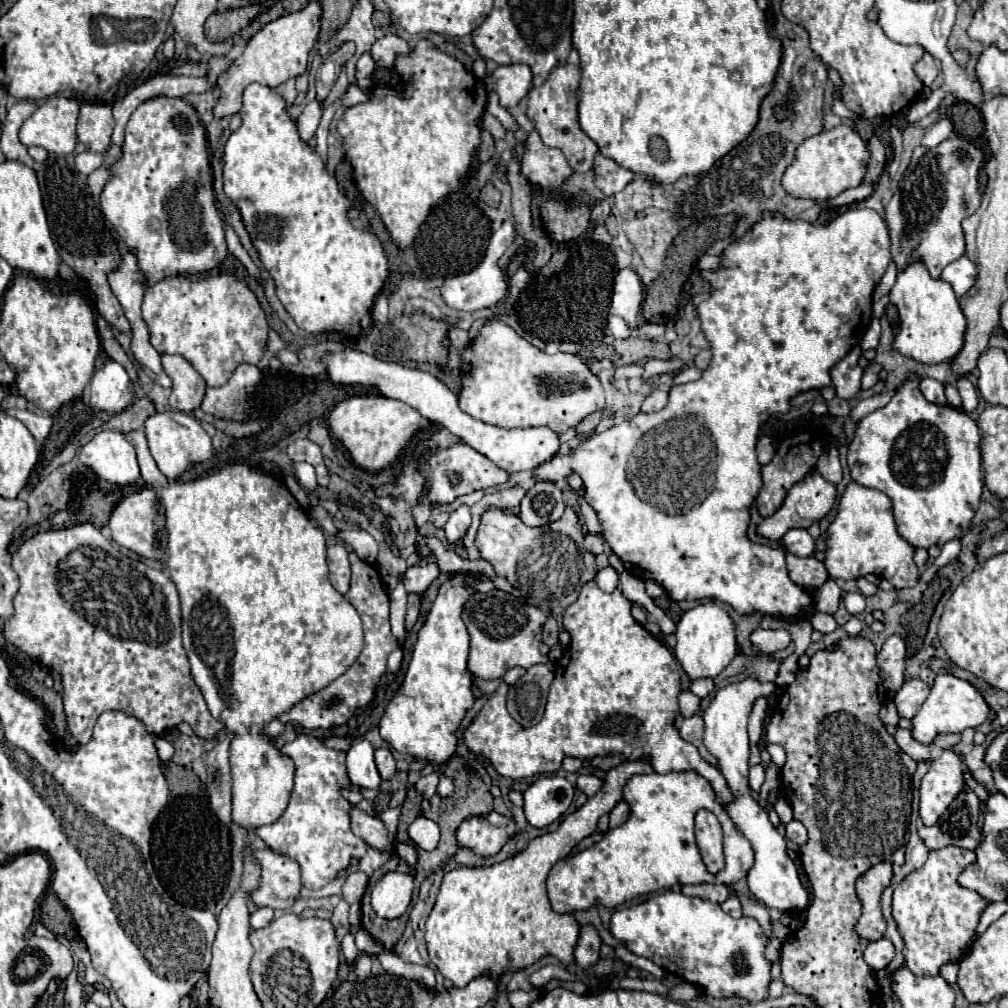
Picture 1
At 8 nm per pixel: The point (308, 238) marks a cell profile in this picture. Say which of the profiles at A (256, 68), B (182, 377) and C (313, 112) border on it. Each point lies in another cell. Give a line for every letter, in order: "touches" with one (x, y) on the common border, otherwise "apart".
A: touches (247, 86)
B: apart
C: touches (299, 133)

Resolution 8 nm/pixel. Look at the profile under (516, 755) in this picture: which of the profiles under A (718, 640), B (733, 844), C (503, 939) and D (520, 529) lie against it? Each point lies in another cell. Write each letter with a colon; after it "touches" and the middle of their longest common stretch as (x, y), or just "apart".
A: touches (676, 659)
B: touches (697, 774)
C: touches (641, 759)
D: touches (577, 595)

